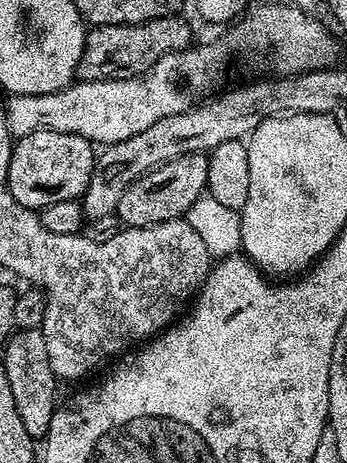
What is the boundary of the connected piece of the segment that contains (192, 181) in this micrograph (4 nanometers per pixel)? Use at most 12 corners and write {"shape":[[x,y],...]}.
{"shape":[[208,154],[155,166],[122,192],[125,227],[183,219],[208,185]]}

